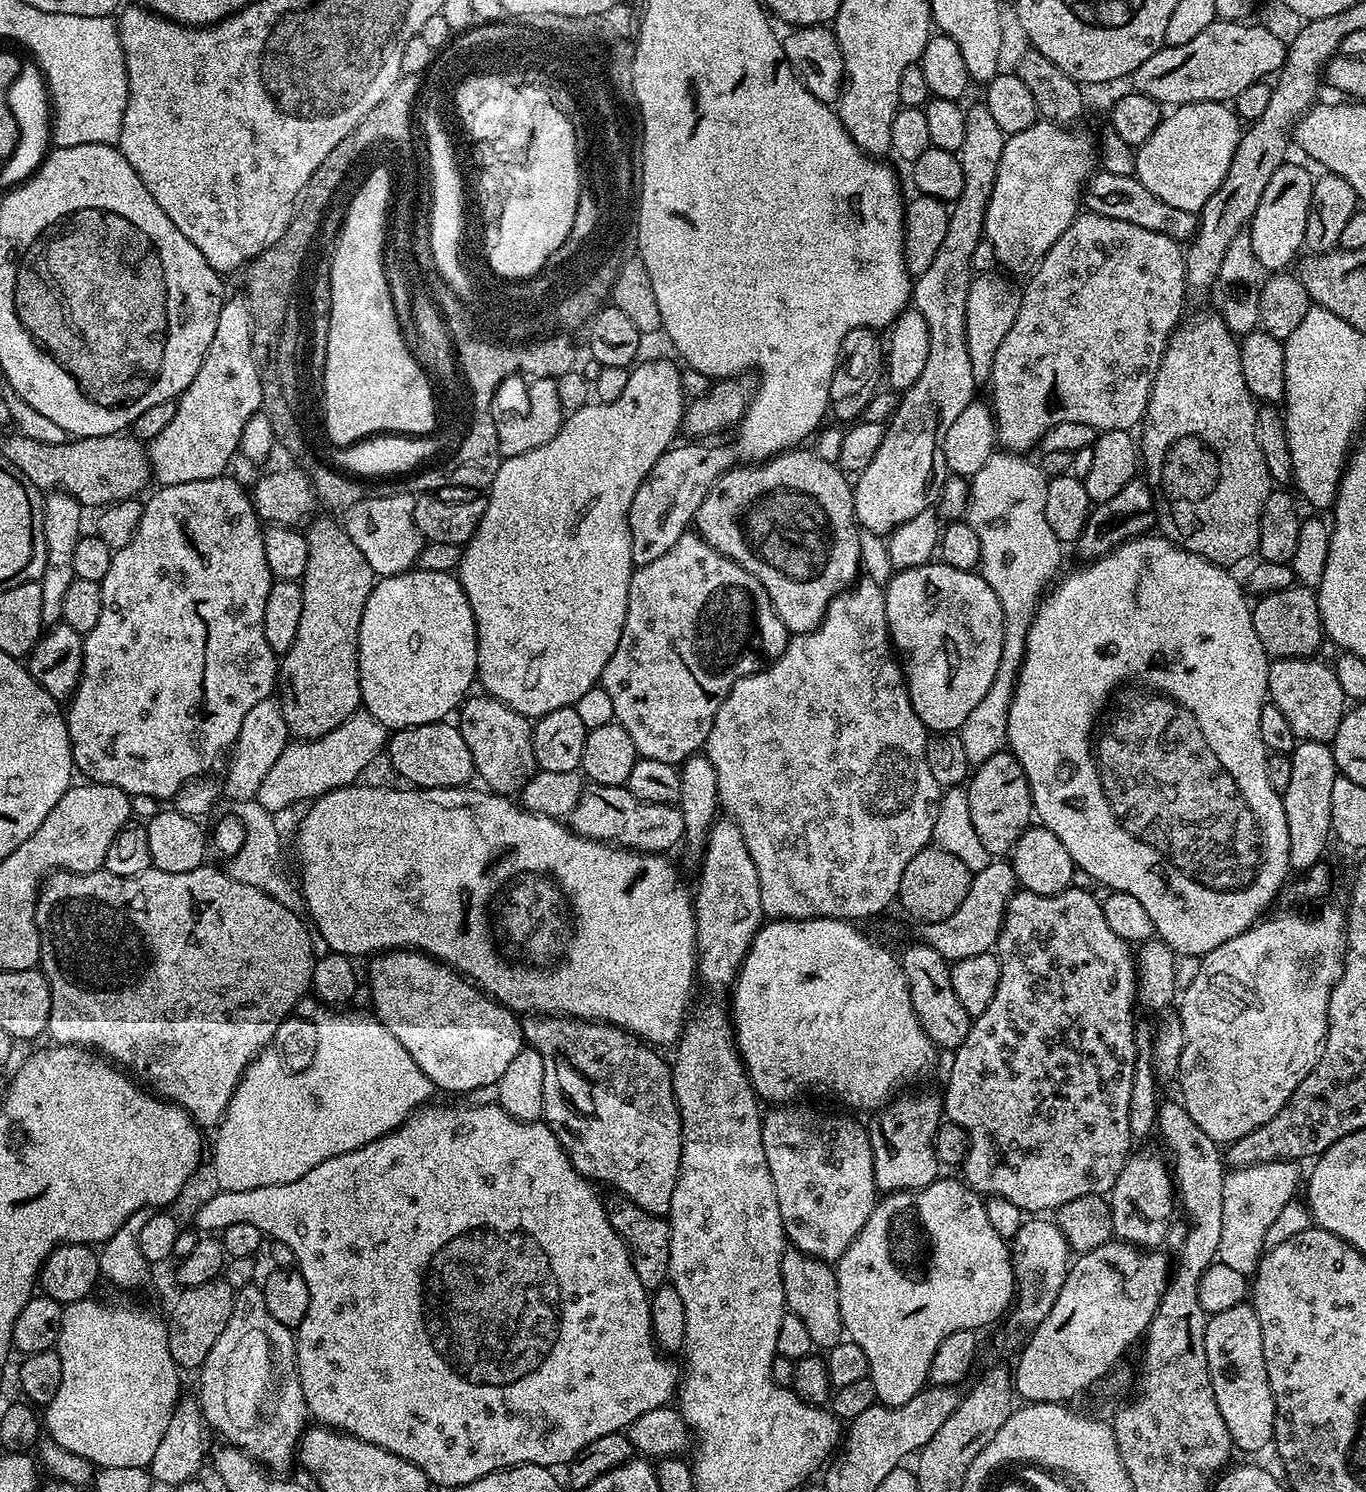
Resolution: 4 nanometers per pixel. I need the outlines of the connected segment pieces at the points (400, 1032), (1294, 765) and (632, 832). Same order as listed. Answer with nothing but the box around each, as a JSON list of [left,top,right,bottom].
[[368,950,526,1092],[1281,740,1338,874],[570,786,684,854]]

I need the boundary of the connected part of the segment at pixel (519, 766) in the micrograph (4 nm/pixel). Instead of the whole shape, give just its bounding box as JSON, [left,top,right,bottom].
[458,694,537,797]

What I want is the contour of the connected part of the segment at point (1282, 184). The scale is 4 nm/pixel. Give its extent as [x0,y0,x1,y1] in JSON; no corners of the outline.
[1247,162,1313,274]

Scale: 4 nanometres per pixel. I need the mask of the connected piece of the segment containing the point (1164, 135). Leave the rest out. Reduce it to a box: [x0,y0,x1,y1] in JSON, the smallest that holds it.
[1135,100,1242,213]

